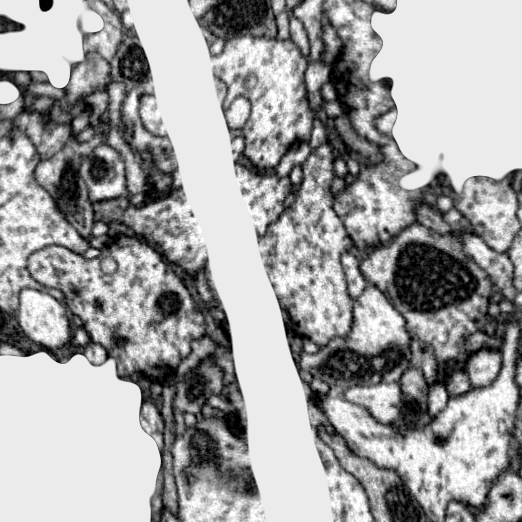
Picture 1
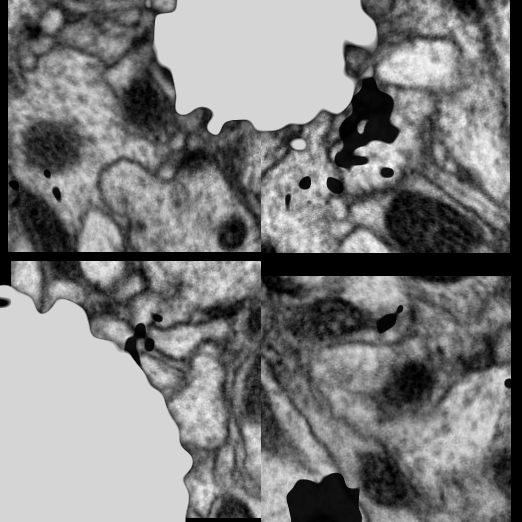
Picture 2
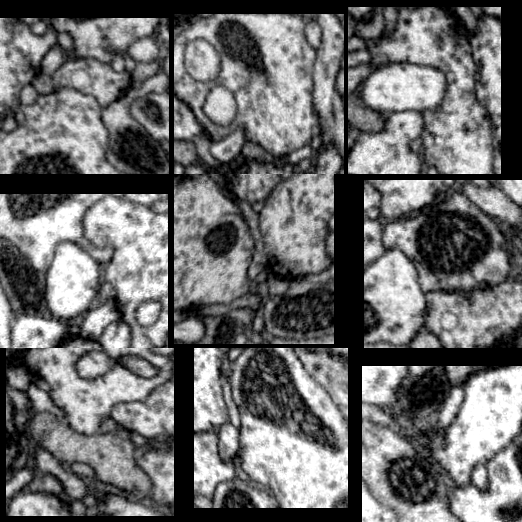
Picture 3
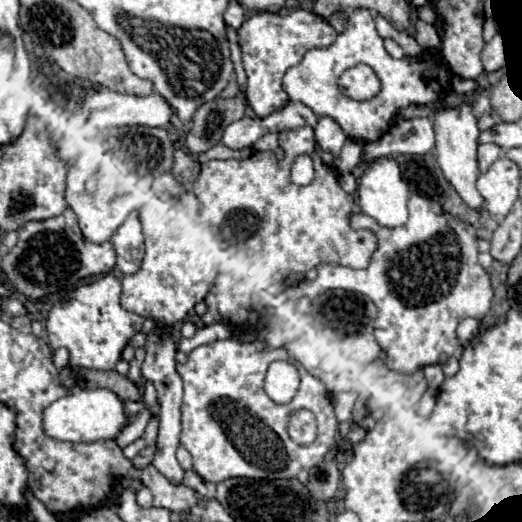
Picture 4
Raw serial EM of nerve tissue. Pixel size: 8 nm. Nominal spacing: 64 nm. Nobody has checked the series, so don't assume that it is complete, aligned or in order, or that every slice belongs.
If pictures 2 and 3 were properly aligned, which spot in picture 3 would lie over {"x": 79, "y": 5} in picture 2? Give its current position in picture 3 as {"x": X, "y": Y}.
{"x": 75, "y": 47}

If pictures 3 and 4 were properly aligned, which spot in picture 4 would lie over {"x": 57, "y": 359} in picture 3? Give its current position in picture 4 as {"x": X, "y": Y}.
{"x": 391, "y": 85}

